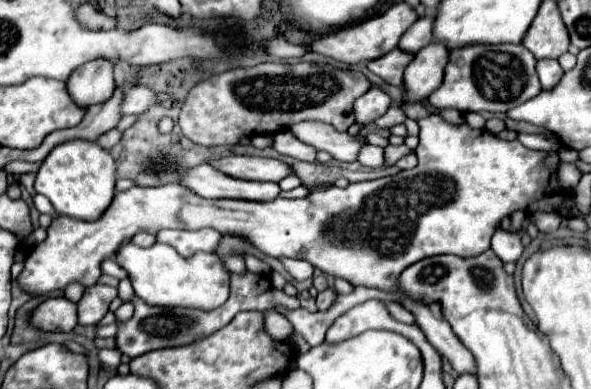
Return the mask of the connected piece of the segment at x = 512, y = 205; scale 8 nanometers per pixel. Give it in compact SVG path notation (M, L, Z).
M437 113L427 115L419 123L419 145L415 149L417 167L399 171L393 177L375 181L349 183L345 189L335 185L313 189L303 199L277 197L269 203L259 201L237 201L237 199L203 199L191 193L179 183L159 187L131 187L117 191L107 211L97 221L81 221L67 215L57 215L49 225L47 239L35 245L25 257L21 275L17 277L19 287L35 297L51 291L63 291L69 283L81 283L91 287L101 277L101 263L113 257L121 243L129 241L135 233L147 231L157 233L161 229L201 229L213 227L219 233L241 235L249 239L257 249L271 257L295 257L305 259L313 267L333 277L347 279L351 285L377 287L383 291L397 289L397 277L401 271L425 257L453 253L459 257L479 255L489 249L495 229L505 217L515 211L559 211L563 205L565 189L559 183L557 165L545 165L547 151L533 151L523 147L517 139L503 141L487 129L471 129L467 123L451 125Z

